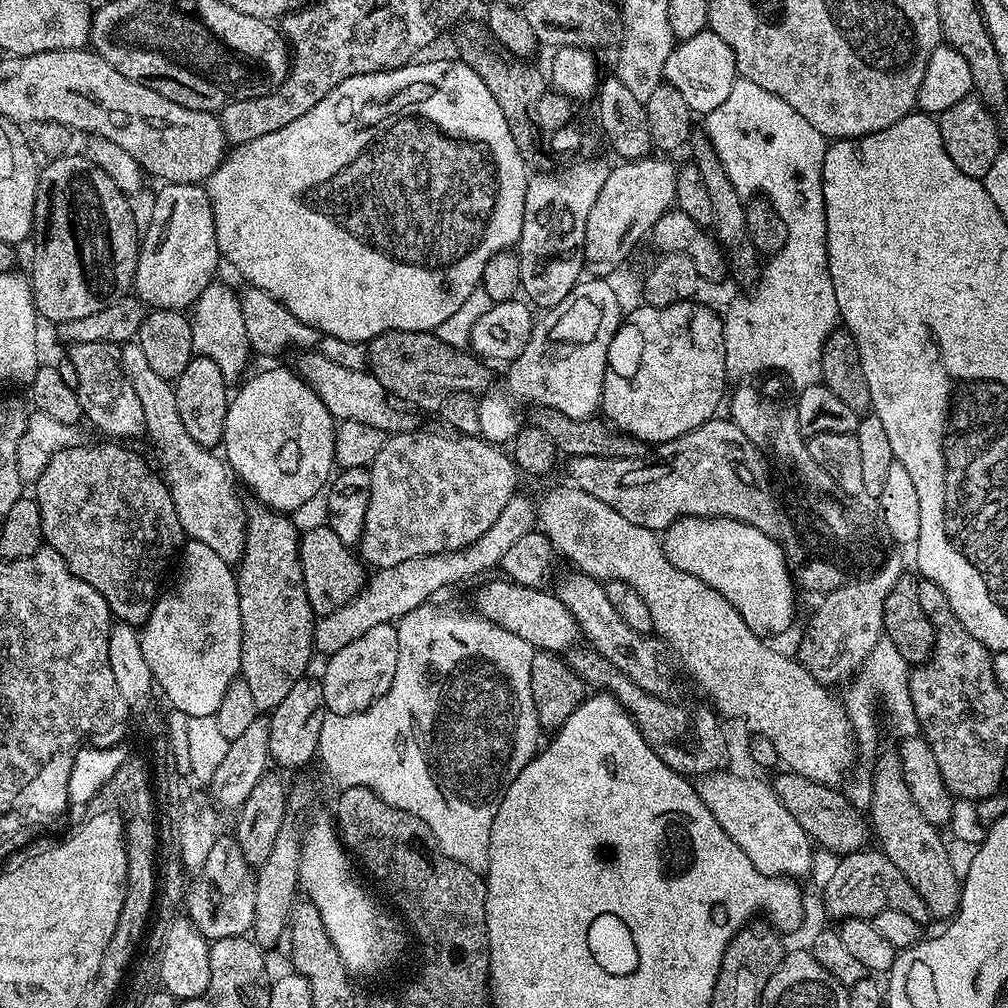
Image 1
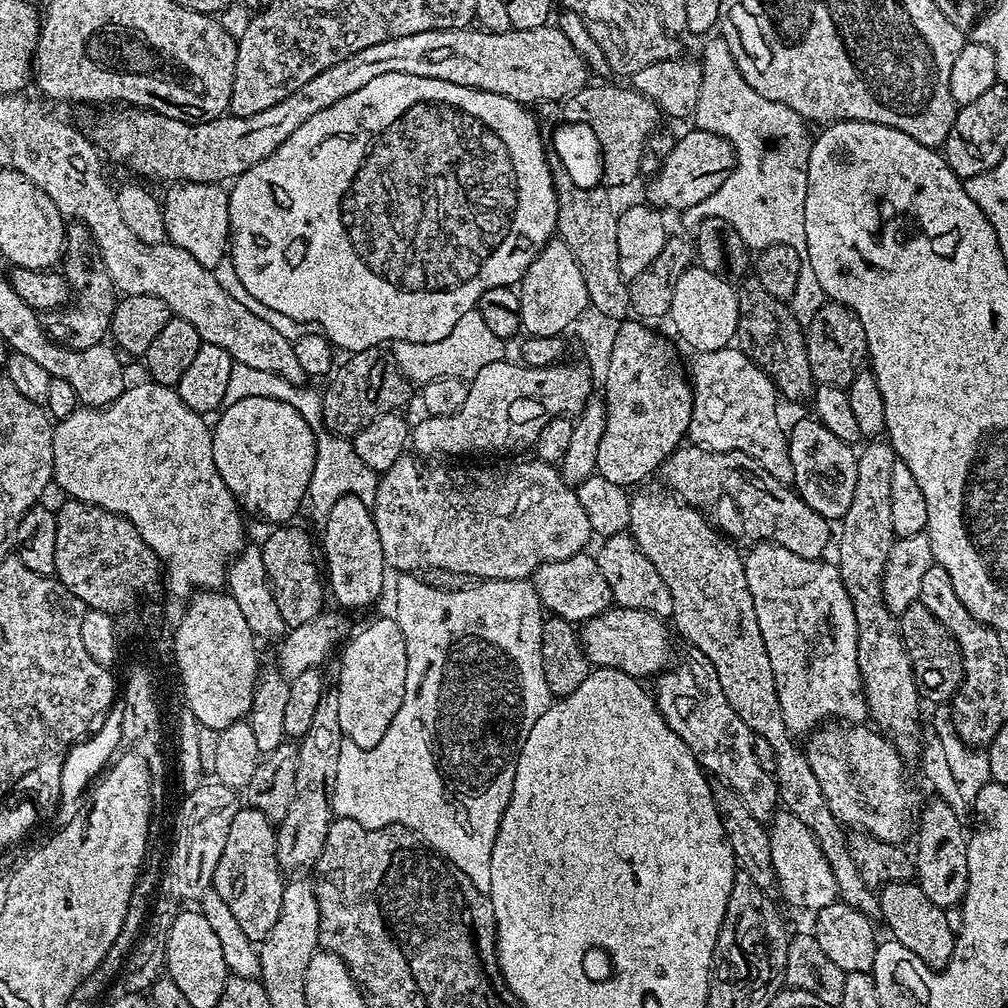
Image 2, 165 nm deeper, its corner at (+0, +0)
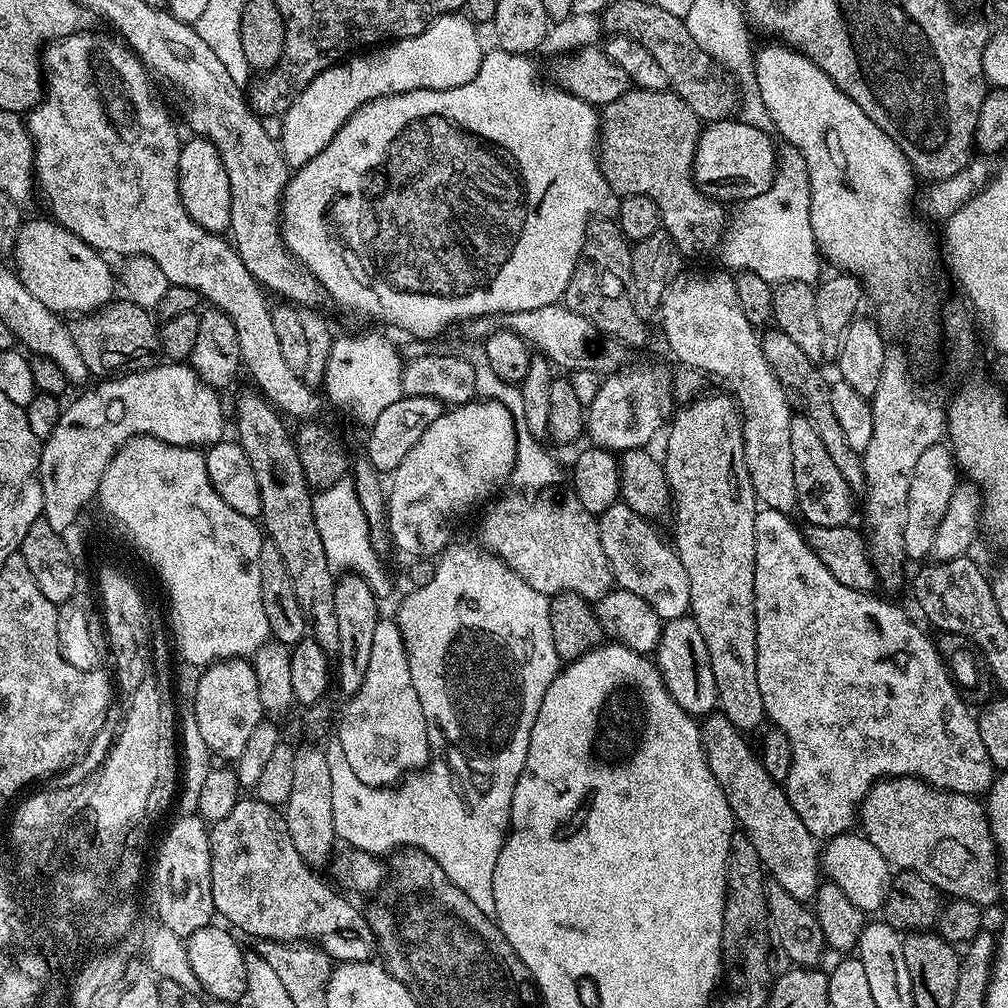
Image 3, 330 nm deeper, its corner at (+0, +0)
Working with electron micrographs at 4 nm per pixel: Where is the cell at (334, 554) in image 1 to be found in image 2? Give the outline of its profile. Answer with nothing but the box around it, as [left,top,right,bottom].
[259,526,326,629]

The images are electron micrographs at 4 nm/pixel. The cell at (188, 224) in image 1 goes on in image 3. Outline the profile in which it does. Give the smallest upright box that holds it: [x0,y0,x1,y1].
[178,135,230,233]

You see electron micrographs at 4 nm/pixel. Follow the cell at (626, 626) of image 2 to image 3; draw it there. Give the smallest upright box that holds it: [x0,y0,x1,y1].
[654,615,718,718]

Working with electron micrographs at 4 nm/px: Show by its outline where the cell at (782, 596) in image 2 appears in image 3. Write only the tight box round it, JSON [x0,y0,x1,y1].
[754,507,994,842]

